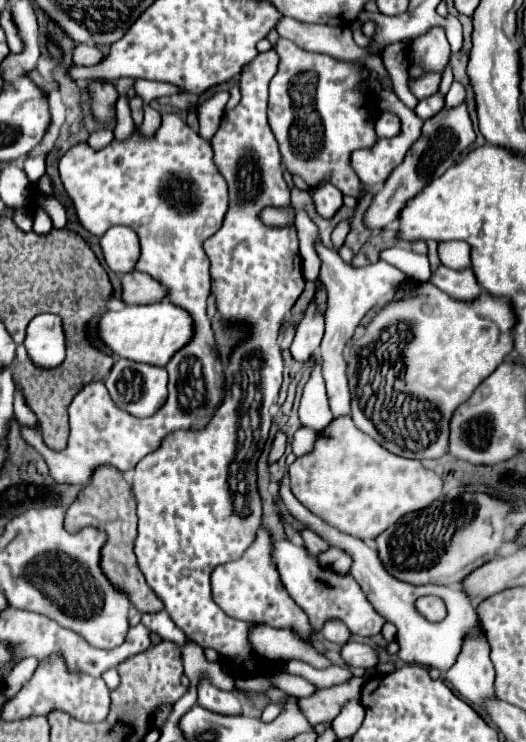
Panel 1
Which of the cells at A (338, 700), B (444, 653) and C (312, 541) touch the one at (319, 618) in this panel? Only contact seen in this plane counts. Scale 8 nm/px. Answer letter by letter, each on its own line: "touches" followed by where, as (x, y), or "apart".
A: apart
B: touches (367, 597)
C: touches (309, 553)

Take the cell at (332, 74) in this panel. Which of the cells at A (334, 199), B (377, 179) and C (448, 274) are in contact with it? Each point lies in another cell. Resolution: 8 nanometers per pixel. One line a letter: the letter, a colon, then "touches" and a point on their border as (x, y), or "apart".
A: touches (305, 181)
B: touches (353, 167)
C: apart

